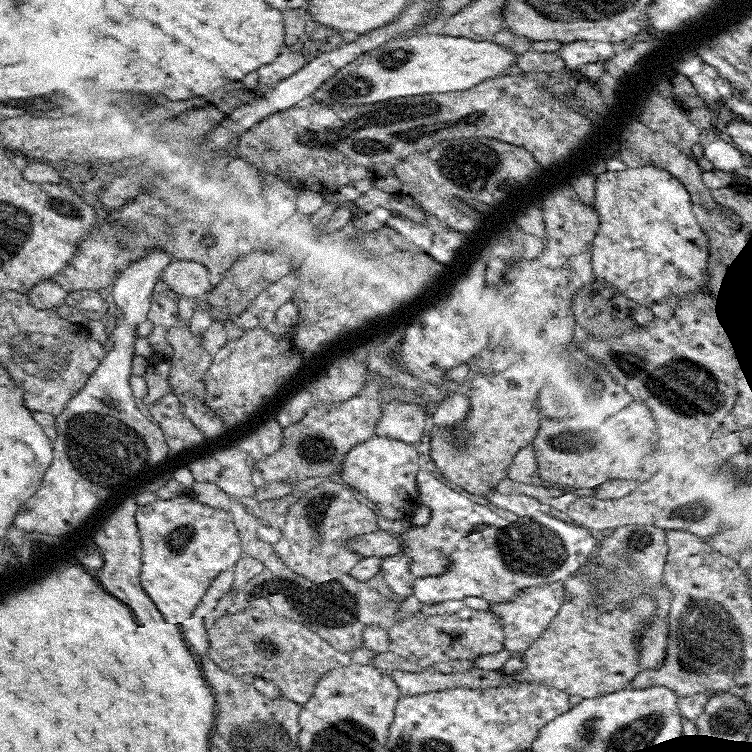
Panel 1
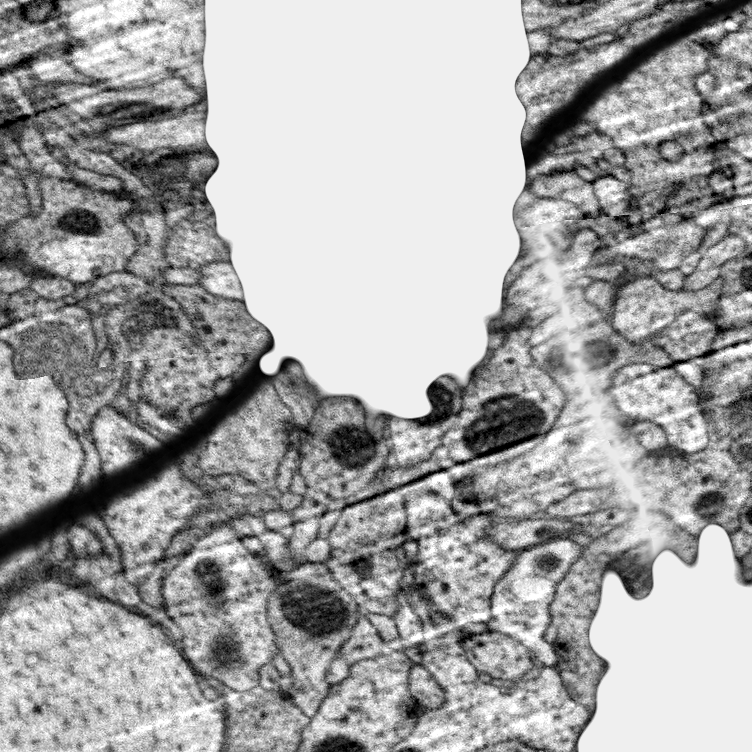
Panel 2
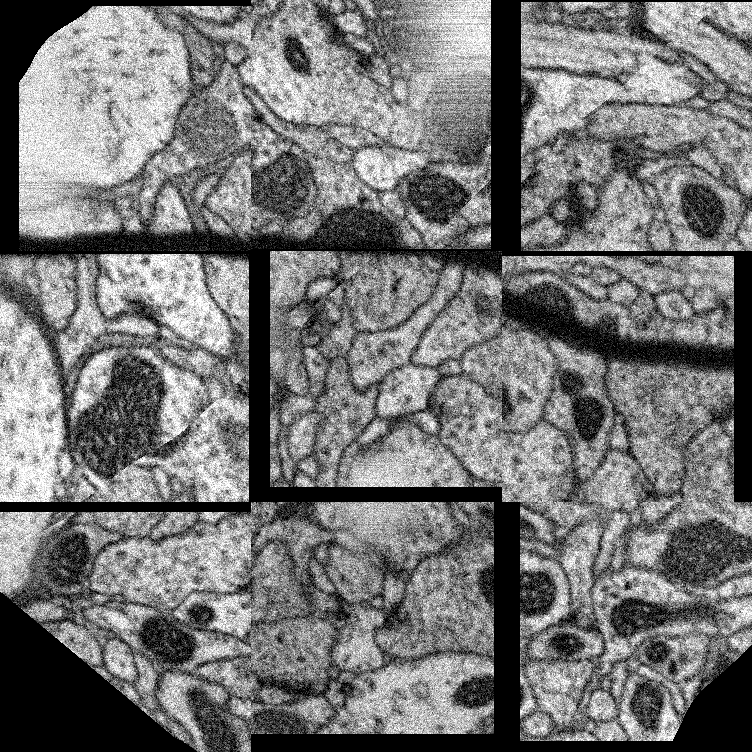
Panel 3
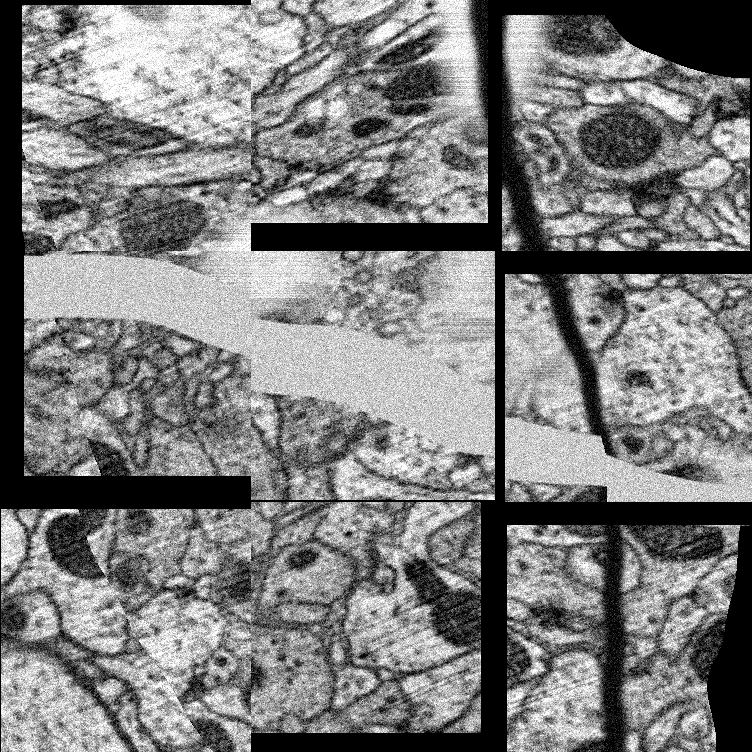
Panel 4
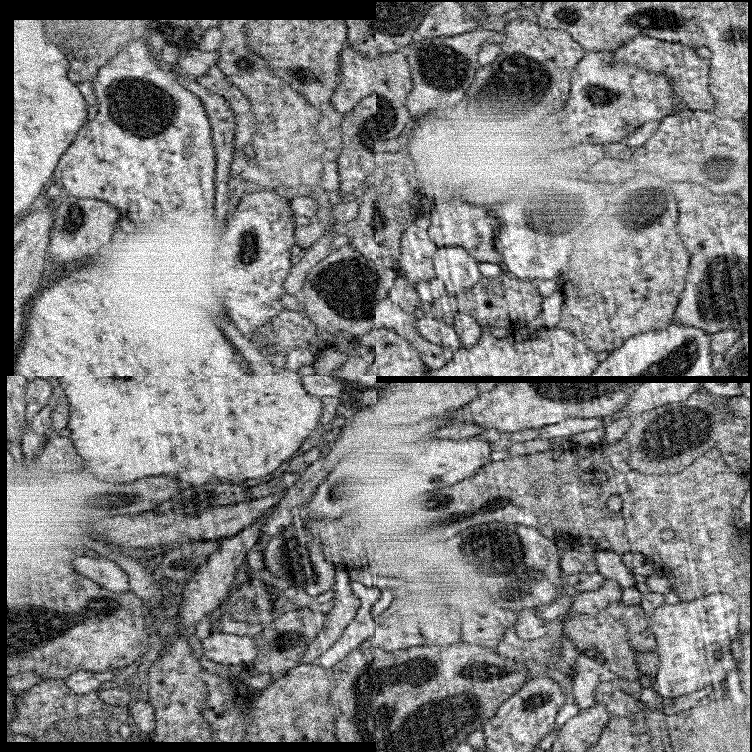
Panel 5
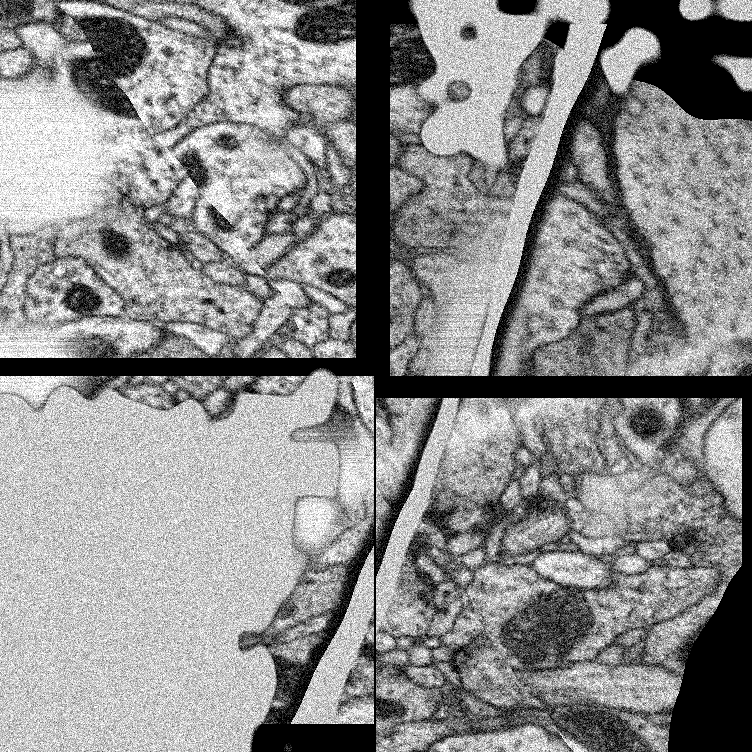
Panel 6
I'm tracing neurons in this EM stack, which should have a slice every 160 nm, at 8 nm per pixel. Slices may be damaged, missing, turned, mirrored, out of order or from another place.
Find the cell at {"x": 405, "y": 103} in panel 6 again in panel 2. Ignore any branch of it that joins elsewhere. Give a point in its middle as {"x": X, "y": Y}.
{"x": 540, "y": 713}

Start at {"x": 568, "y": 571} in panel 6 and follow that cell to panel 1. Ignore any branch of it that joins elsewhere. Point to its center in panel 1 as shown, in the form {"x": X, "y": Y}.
{"x": 186, "y": 279}

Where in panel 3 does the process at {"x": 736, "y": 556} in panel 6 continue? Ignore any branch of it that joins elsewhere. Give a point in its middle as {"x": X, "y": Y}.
{"x": 216, "y": 121}

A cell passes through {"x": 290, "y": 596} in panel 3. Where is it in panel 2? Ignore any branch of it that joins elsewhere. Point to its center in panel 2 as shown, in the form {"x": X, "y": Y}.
{"x": 429, "y": 694}

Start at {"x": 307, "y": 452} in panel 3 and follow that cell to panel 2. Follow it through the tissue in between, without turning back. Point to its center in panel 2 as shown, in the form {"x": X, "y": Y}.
{"x": 365, "y": 643}

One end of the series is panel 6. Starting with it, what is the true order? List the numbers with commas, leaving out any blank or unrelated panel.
6, 4, 1, 5, 2, 3

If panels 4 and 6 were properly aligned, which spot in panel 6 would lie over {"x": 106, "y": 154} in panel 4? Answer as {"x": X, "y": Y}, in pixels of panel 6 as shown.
{"x": 588, "y": 706}

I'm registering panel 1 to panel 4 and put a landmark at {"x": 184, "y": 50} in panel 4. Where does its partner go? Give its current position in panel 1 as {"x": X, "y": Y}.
{"x": 127, "y": 15}

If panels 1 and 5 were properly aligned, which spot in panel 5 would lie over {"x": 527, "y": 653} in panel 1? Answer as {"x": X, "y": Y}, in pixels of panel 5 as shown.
{"x": 547, "y": 314}

